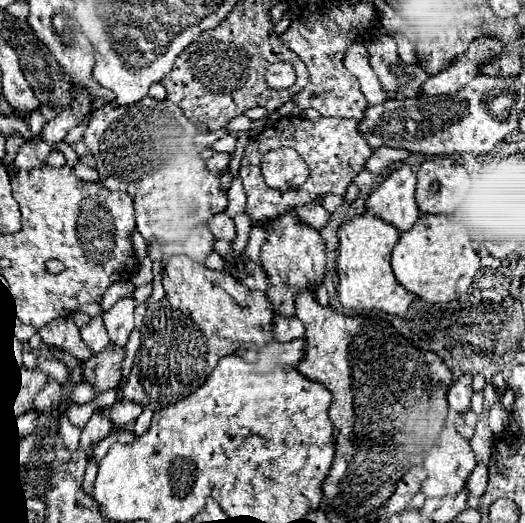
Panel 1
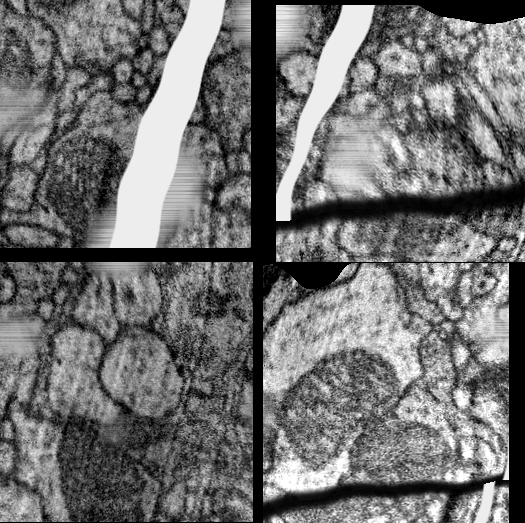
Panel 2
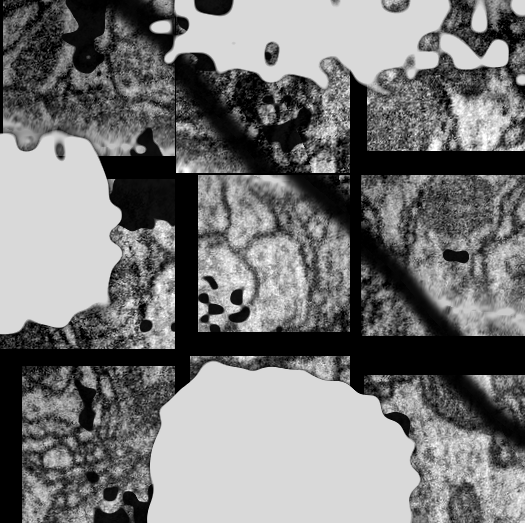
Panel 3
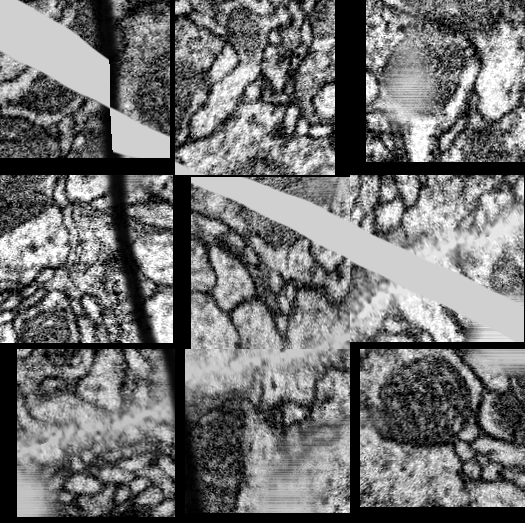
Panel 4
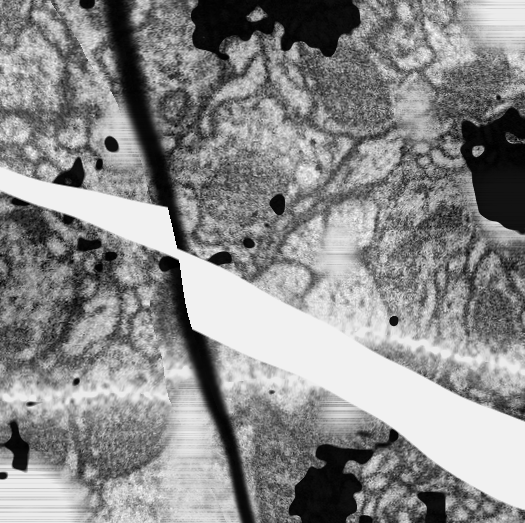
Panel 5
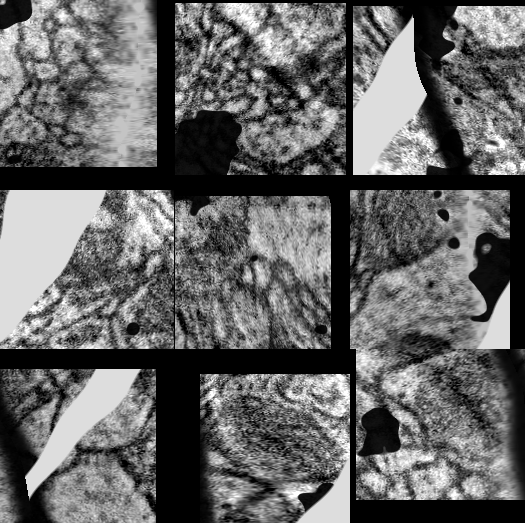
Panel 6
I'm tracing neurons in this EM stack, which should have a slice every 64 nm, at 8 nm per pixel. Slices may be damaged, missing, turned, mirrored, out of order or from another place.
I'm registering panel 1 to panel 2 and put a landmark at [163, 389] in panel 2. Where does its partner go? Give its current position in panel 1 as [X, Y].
[456, 273]

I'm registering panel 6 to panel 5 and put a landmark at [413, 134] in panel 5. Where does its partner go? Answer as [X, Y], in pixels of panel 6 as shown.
[30, 332]

